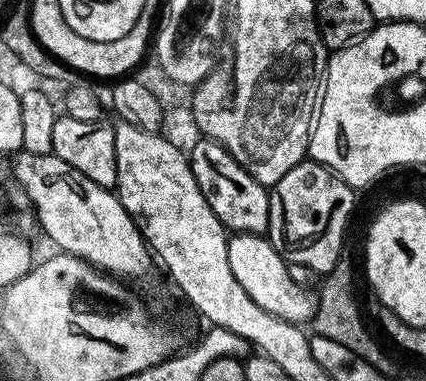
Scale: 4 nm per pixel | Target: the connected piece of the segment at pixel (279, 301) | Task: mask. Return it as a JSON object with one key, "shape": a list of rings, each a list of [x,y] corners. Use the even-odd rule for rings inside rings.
{"shape":[[[238,233],[228,236],[229,267],[233,267],[233,275],[237,275],[237,283],[245,287],[249,299],[257,303],[265,311],[277,315],[286,321],[296,323],[310,322],[313,317],[313,301],[307,298],[302,286],[289,279],[288,264],[283,256],[271,246],[266,236],[258,233]]]}

